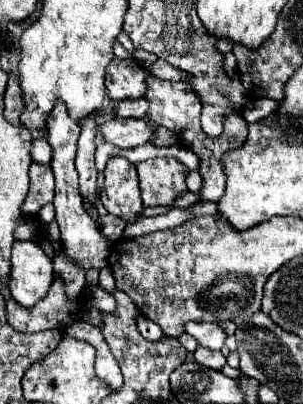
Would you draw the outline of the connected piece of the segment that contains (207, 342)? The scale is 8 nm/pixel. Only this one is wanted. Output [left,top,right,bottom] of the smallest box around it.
[184,321,226,351]

